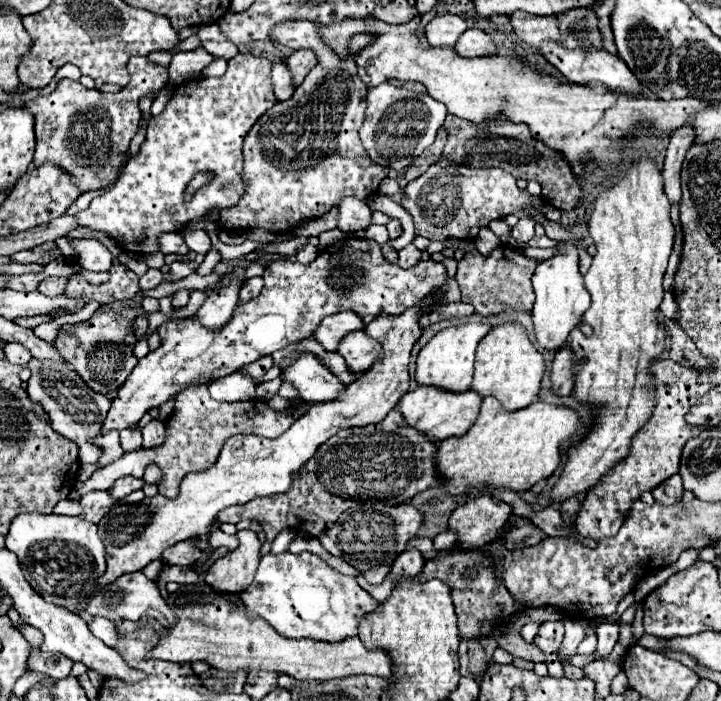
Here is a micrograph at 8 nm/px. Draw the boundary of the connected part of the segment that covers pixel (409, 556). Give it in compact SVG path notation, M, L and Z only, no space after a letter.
M407 550L403 554L399 554L391 566L391 572L389 572L389 580L393 582L393 586L399 582L399 580L405 580L405 578L413 578L421 572L425 560L423 556L419 554L419 550Z

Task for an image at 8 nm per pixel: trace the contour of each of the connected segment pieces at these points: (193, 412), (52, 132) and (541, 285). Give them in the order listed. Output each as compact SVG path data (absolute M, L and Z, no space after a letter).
M195 386L189 388L187 392L181 392L175 398L175 408L173 414L167 420L167 430L165 430L165 444L153 450L135 450L135 452L125 452L117 462L101 468L91 476L91 480L81 482L79 490L75 490L79 496L91 490L109 490L115 480L123 476L133 476L133 478L143 478L145 468L153 462L163 470L163 480L159 484L159 494L165 498L177 498L179 494L179 484L185 474L189 472L199 472L211 468L211 464L217 462L217 456L225 444L227 438L235 434L257 434L263 438L277 438L289 429L293 420L303 416L309 410L311 404L303 402L297 408L287 408L281 412L271 410L263 400L247 400L247 402L217 402L211 400L207 386Z
M131 58L129 62L131 82L117 94L105 94L99 90L87 90L79 82L61 80L53 94L35 98L35 106L27 110L35 118L35 158L33 166L49 162L67 172L79 192L91 192L109 186L129 152L129 142L139 128L139 98L157 94L169 82L167 68L153 64L149 58Z
M559 242L561 252L549 260L543 260L533 274L535 288L535 306L533 306L533 326L535 338L545 350L561 350L567 346L567 336L573 328L589 332L583 324L583 314L591 304L591 294L585 290L583 276L577 264L577 248L573 244Z

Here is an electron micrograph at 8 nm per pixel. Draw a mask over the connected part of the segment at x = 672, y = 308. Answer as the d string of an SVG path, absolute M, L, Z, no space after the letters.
M665 291L663 302L661 302L659 310L665 317L669 317L671 320L676 321L678 317L678 305L672 292Z

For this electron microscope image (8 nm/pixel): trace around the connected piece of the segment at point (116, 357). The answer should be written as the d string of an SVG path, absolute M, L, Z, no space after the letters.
M133 304L131 308L125 308L123 312L97 308L95 314L87 322L63 326L63 330L53 340L53 346L75 368L75 372L83 378L83 382L93 392L99 392L107 396L109 400L111 400L109 392L123 386L123 382L127 380L127 376L139 362L127 342L127 336L135 332L133 322L137 318L137 310L139 310L139 304Z

